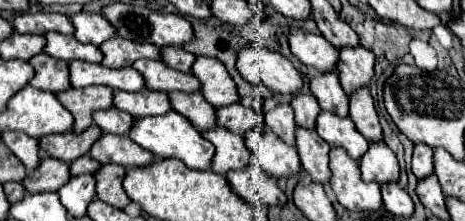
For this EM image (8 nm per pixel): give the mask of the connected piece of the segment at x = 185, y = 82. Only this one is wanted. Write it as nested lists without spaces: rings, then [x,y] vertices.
[[[137,60],[133,64],[135,70],[139,70],[145,78],[145,84],[149,90],[157,92],[199,92],[199,80],[193,74],[183,74],[177,70],[171,70],[163,62],[157,60]]]

